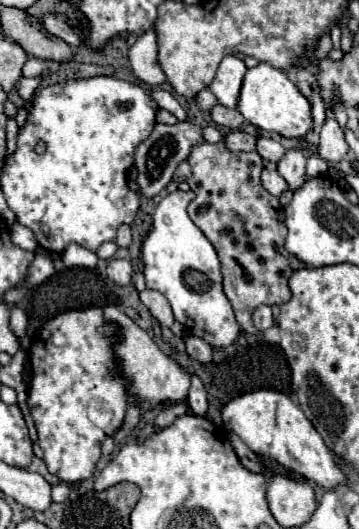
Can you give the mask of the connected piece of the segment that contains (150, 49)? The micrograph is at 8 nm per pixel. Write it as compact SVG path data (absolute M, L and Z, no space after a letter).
M146 31L128 53L130 67L138 79L148 83L150 87L160 87L166 81L166 75L158 63L158 41L156 31Z

